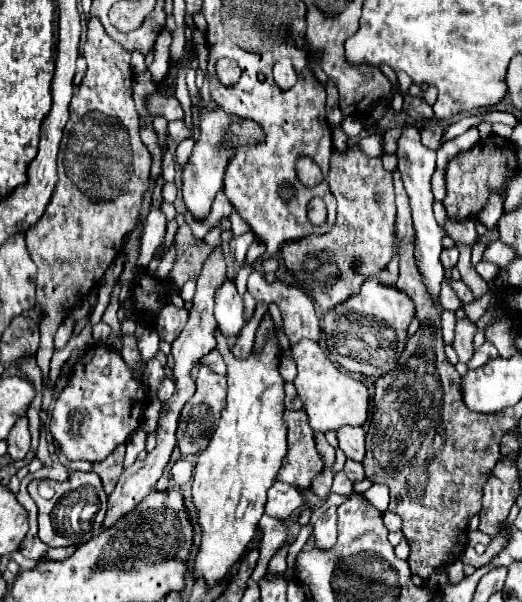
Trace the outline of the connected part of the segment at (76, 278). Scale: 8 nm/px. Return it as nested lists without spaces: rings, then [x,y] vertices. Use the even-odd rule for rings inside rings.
[[[89,18],[87,42],[83,46],[87,60],[87,74],[77,86],[77,92],[69,106],[69,122],[63,130],[63,140],[59,146],[59,182],[55,186],[55,196],[51,196],[51,204],[47,204],[47,212],[39,218],[35,228],[25,232],[27,248],[31,252],[33,262],[37,264],[37,304],[41,310],[41,346],[35,354],[37,364],[41,368],[43,378],[49,374],[49,362],[55,352],[53,340],[55,332],[61,326],[63,318],[83,296],[89,294],[93,284],[97,286],[107,266],[119,254],[125,236],[137,226],[139,212],[143,206],[143,194],[149,186],[149,170],[151,170],[151,154],[139,136],[139,114],[135,110],[131,82],[133,72],[129,66],[131,54],[123,50],[117,42],[113,42],[99,18]]]

